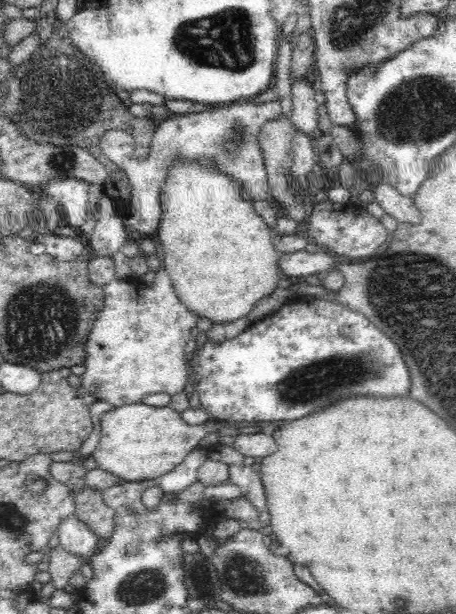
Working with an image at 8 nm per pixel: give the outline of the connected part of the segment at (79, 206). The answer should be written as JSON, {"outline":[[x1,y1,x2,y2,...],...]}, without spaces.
{"outline":[[55,177,47,181,45,194,57,201,71,227,82,226,92,212,88,201,89,186,89,183,74,177]]}

